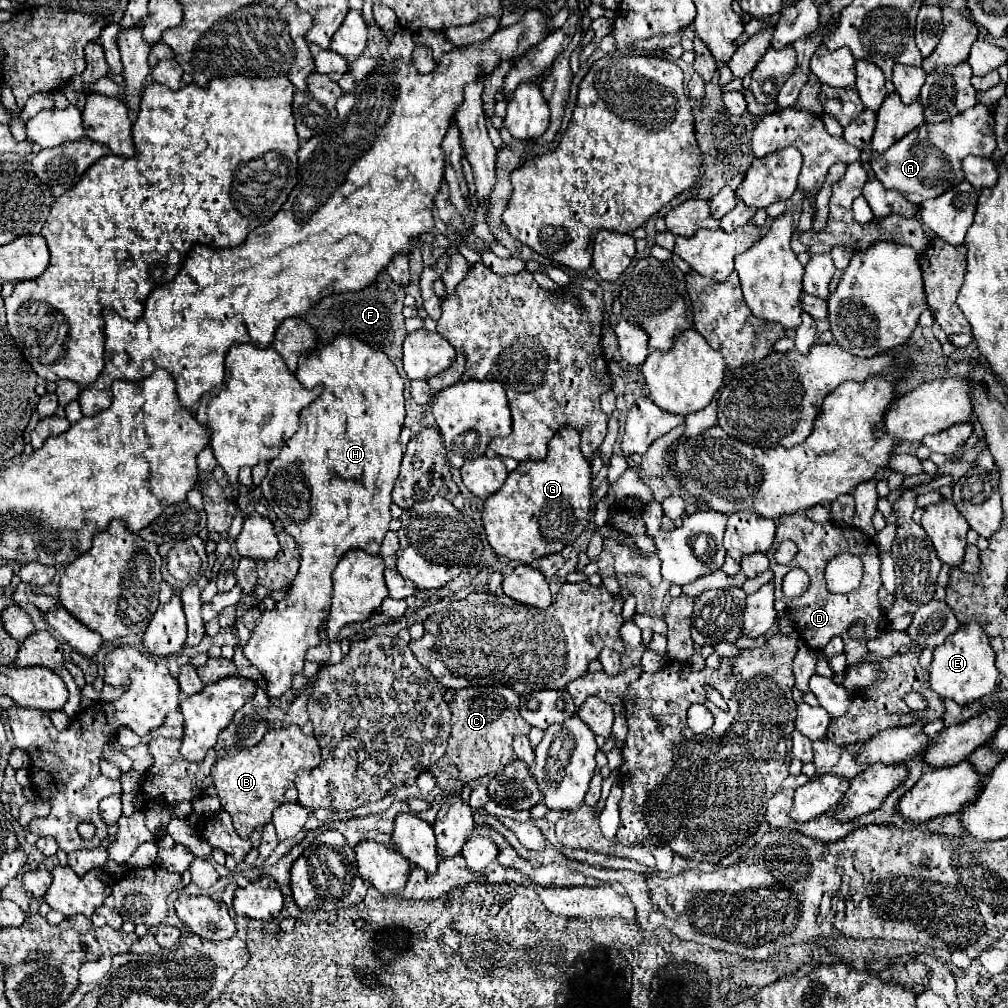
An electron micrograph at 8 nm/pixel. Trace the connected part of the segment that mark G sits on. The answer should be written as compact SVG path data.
M562 427L552 437L546 459L522 461L516 467L516 471L508 475L508 479L502 485L502 491L496 491L484 503L482 521L488 535L488 543L494 547L496 555L504 555L508 559L528 565L544 555L558 553L566 545L572 545L590 523L590 497L592 497L592 467L590 461L580 451L580 433L574 427Z

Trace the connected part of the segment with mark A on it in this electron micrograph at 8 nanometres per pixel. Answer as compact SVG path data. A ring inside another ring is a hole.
M974 105L964 113L942 123L924 123L906 133L900 141L888 147L884 153L872 153L870 165L876 179L886 189L900 191L908 201L920 205L926 199L934 199L964 181L962 159L968 155L990 157L996 149L994 139L994 115L986 105Z

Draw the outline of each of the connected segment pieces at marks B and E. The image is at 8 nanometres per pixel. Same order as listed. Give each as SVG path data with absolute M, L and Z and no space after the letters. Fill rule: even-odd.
M288 725L288 727L280 727L280 729L270 729L266 733L266 737L262 739L262 743L254 745L254 747L230 747L230 749L222 749L218 751L218 759L212 767L212 777L214 777L214 785L218 789L218 797L222 807L230 813L234 827L238 831L240 837L250 837L250 833L266 823L272 821L272 811L282 805L282 803L294 803L298 799L298 791L294 785L294 777L296 771L300 767L304 769L312 769L316 767L320 761L320 745L312 735L306 735L298 725Z
M978 623L960 625L940 647L934 649L934 659L930 667L930 687L942 697L952 699L962 707L994 693L998 685L998 667L994 663L994 651L990 639Z

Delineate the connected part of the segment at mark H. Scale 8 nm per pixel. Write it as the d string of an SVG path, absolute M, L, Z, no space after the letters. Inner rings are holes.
M336 333L330 341L326 343L318 343L308 355L304 355L300 361L298 361L298 369L296 369L296 379L306 387L306 389L314 389L318 383L324 383L324 391L308 405L302 409L300 413L300 429L294 437L290 437L284 445L282 445L282 451L276 459L270 461L268 465L268 475L262 479L260 483L260 489L262 489L262 497L268 501L268 505L276 511L278 519L282 521L282 527L286 533L290 533L296 543L302 547L302 553L300 553L300 571L296 575L296 579L292 581L292 587L290 587L290 593L286 599L278 601L276 603L276 609L274 611L266 611L260 621L256 623L254 631L252 631L252 637L250 641L244 645L244 657L262 673L264 681L266 681L266 695L270 695L270 699L276 699L276 697L282 697L290 687L292 687L292 681L294 681L294 675L302 671L304 667L304 655L306 651L312 647L312 645L318 645L318 627L320 623L328 617L330 613L330 599L332 599L332 571L336 569L340 557L350 551L350 549L362 549L366 553L372 553L376 555L378 549L380 549L380 543L388 531L388 523L390 523L390 493L392 493L392 485L398 477L398 469L400 469L400 461L402 461L402 455L404 455L404 447L400 445L400 429L402 429L402 423L404 423L404 383L402 383L402 377L398 375L394 363L390 361L390 357L382 351L382 347L374 347L366 341L362 341L360 337L354 337L354 335L346 335L346 333Z

